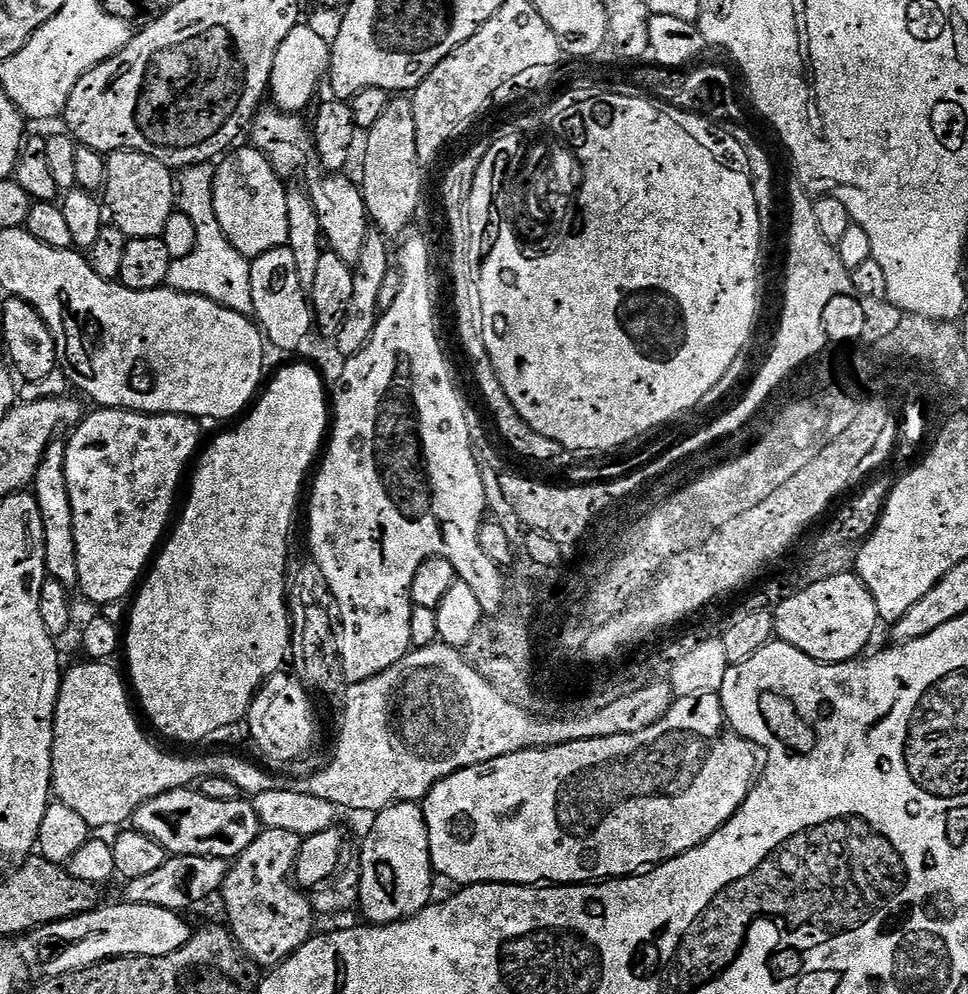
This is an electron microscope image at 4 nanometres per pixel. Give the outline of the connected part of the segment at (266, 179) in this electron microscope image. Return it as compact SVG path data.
M251 146L239 148L229 151L215 165L216 177L212 180L214 214L218 218L218 226L222 226L234 250L243 256L255 258L266 254L266 250L287 245L288 188L280 181L281 173L270 166L268 159L259 150Z

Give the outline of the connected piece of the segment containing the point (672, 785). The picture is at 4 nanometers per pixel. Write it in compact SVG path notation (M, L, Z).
M719 692L682 696L673 699L666 714L650 726L632 734L614 734L610 738L575 740L569 744L553 744L550 748L527 748L525 752L511 752L474 766L459 768L454 774L442 778L429 790L422 801L424 821L430 838L430 858L433 869L440 872L456 886L470 884L530 884L533 886L562 884L586 884L603 882L626 876L635 876L641 870L665 864L675 856L694 850L706 842L723 824L732 817L748 797L758 776L757 749L729 728L724 719L724 707Z

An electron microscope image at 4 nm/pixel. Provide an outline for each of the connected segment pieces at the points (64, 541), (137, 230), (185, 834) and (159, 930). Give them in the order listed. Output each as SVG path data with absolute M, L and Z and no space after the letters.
M54 438L38 462L30 491L38 502L38 514L42 514L42 534L46 537L46 570L51 579L62 582L66 589L78 585L78 554L74 546L74 510L70 510L70 490L66 490L66 443Z
M127 150L107 153L104 165L106 166L106 178L102 189L102 204L114 227L122 230L122 234L126 234L129 240L163 237L170 214L178 208L178 184L174 179L173 169L167 164L158 162L158 158L150 154Z
M187 787L147 800L136 812L134 828L158 842L165 853L173 856L219 856L222 860L231 861L240 856L250 842L254 842L262 825L251 799L215 801L200 790Z
M104 902L81 916L45 924L35 929L30 939L36 944L52 943L56 947L56 953L44 964L43 975L61 976L67 972L79 972L81 968L94 968L117 958L149 956L163 961L164 956L175 957L181 948L187 947L194 931L193 925L188 925L184 918L181 913L162 906Z

